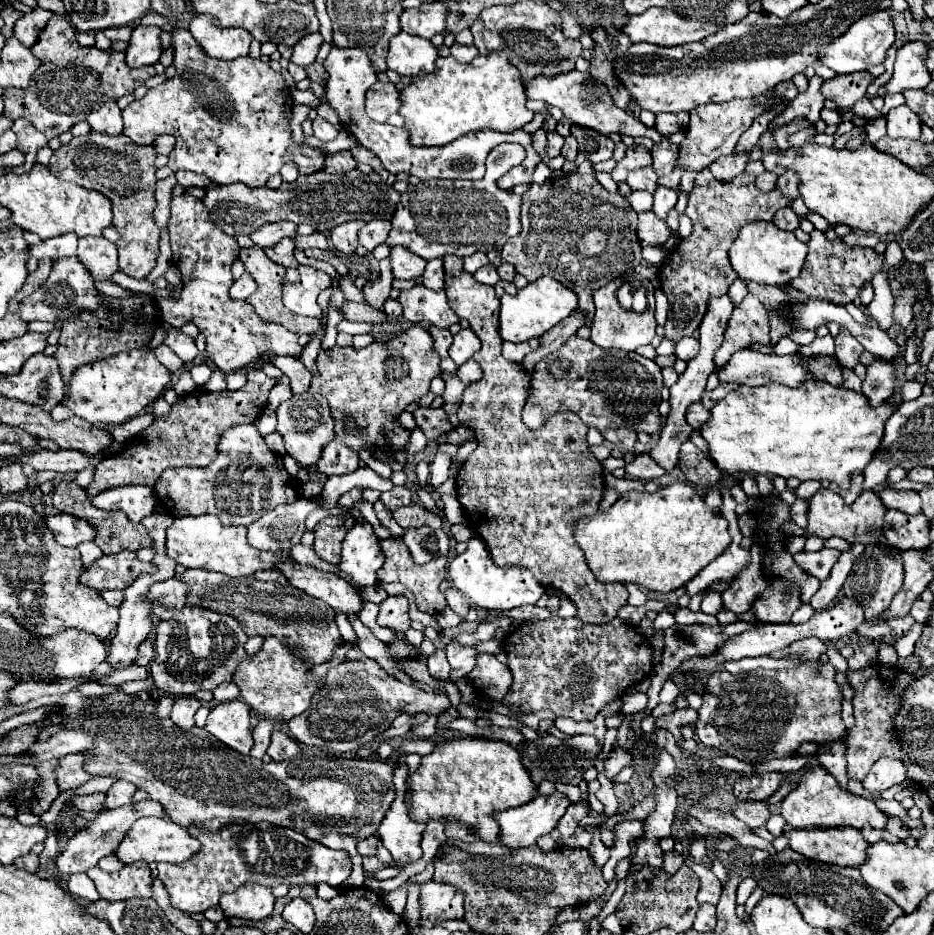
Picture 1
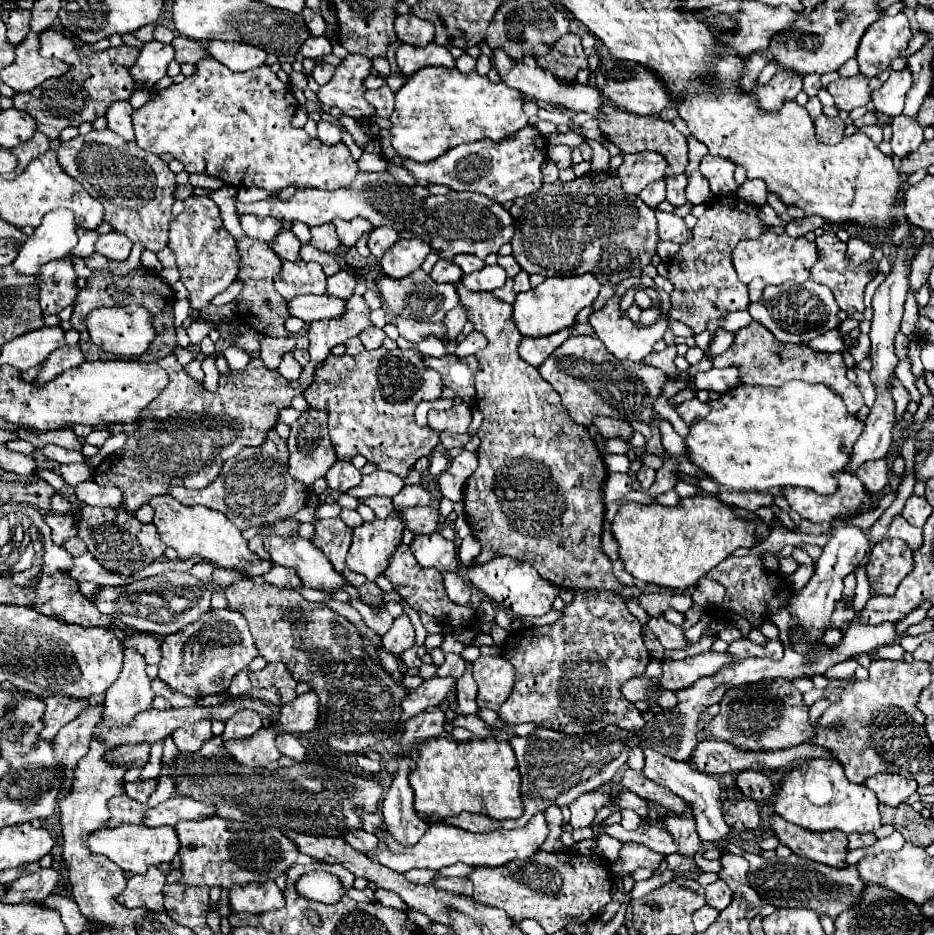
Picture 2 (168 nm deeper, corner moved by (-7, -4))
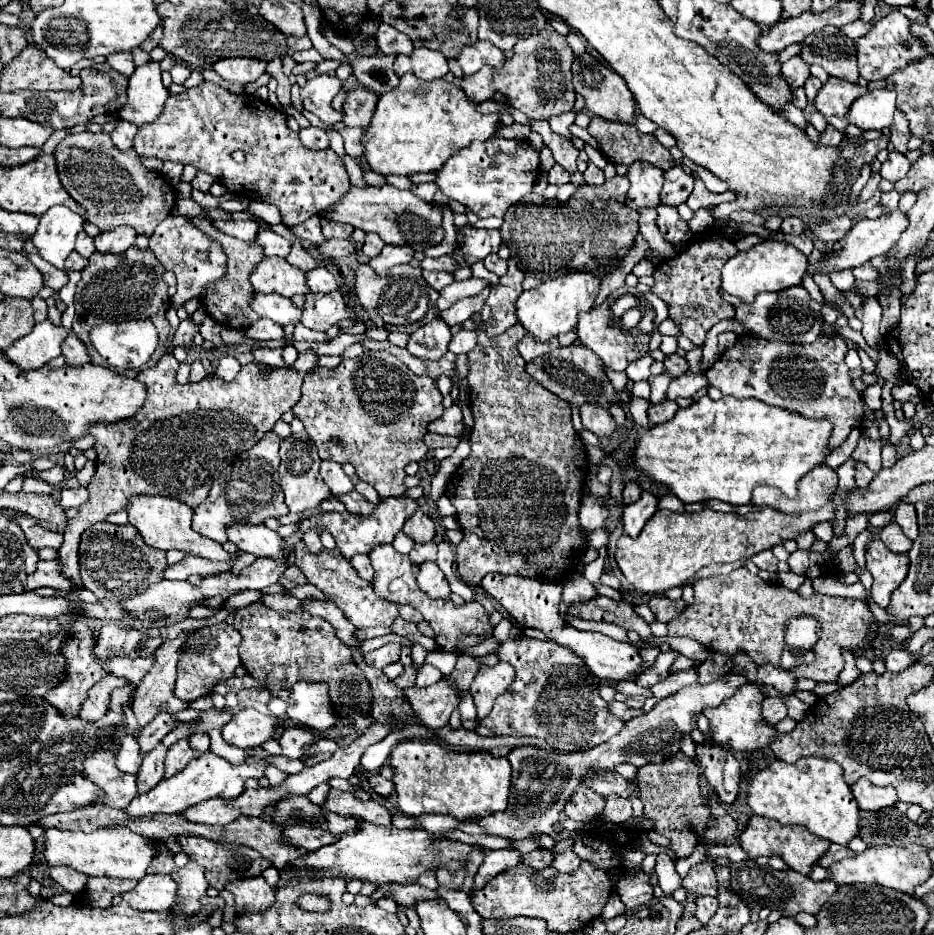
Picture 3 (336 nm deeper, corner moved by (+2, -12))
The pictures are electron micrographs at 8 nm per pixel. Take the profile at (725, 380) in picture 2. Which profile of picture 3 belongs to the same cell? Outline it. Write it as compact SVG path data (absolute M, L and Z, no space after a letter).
M683 374L675 380L671 380L667 388L667 400L677 400L677 398L691 398L699 388L709 386L703 374Z

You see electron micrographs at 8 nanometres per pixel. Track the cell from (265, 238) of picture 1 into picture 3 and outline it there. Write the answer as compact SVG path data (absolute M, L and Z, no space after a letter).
M215 220L213 226L225 234L235 236L245 242L253 242L257 238L257 230L259 230L259 224L251 222L251 220Z

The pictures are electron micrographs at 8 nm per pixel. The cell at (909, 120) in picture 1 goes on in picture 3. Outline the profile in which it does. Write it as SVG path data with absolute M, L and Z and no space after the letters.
M891 152L889 154L889 158L883 162L883 166L881 166L881 178L885 178L885 180L889 180L889 182L897 182L897 180L901 180L903 176L907 176L907 172L909 172L909 160L903 156L903 154L897 154L897 152Z

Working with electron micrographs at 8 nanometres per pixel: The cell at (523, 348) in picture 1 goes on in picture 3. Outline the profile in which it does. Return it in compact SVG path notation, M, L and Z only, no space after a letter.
M525 336L519 344L517 344L517 348L519 348L519 354L523 356L523 360L525 362L531 362L533 358L537 358L537 356L543 356L543 354L547 354L547 352L551 352L551 350L555 350L559 346L559 342L557 340L547 340L547 342L537 342L533 336Z

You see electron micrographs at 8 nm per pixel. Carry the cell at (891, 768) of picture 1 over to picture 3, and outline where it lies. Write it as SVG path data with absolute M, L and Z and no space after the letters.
M861 778L857 780L853 786L853 796L857 800L859 810L867 810L867 812L877 812L889 806L897 804L897 792L893 786L875 786L869 780Z

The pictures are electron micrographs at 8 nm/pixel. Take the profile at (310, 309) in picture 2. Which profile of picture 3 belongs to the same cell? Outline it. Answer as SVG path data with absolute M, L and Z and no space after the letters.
M255 292L255 296L251 298L251 308L261 316L261 318L269 318L281 326L287 324L297 324L301 320L301 310L283 296L277 294L261 294Z

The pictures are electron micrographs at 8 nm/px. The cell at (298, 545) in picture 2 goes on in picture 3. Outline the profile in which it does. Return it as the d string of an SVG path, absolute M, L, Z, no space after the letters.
M233 524L227 528L227 538L241 552L249 552L253 556L271 556L283 560L283 556L289 554L283 548L283 538L263 524Z

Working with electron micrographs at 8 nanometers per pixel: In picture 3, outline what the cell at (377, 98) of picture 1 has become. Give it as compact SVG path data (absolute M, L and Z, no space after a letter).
M363 86L347 92L343 102L343 124L347 128L367 128L377 100L377 94Z

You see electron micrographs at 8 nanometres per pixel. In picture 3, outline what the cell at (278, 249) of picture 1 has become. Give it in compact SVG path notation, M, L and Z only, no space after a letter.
M259 228L257 242L263 246L267 256L281 256L281 258L285 258L289 254L289 250L291 250L291 242L285 240L283 236L275 234L269 228Z

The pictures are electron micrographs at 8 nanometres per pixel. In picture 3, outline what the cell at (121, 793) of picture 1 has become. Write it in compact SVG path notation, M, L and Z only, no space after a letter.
M161 742L145 754L143 758L143 766L137 774L137 788L139 792L149 792L153 786L157 786L163 780L163 762L165 762L165 754L167 754L167 746L163 746Z

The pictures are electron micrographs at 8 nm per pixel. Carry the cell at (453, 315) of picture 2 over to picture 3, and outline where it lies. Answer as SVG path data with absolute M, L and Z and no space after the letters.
M491 286L483 288L477 296L471 296L471 298L463 298L459 302L455 302L451 308L447 308L445 312L441 312L441 318L445 320L447 326L453 326L453 324L461 324L465 322L473 312L481 312L483 310L483 304L489 296L489 290Z

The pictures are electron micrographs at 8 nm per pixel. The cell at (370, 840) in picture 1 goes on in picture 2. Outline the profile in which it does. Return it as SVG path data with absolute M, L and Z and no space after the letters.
M364 830L346 834L346 842L348 842L354 850L364 852L364 854L370 852L374 846L378 848L378 838L374 838L374 834L368 834L368 832L364 832Z

